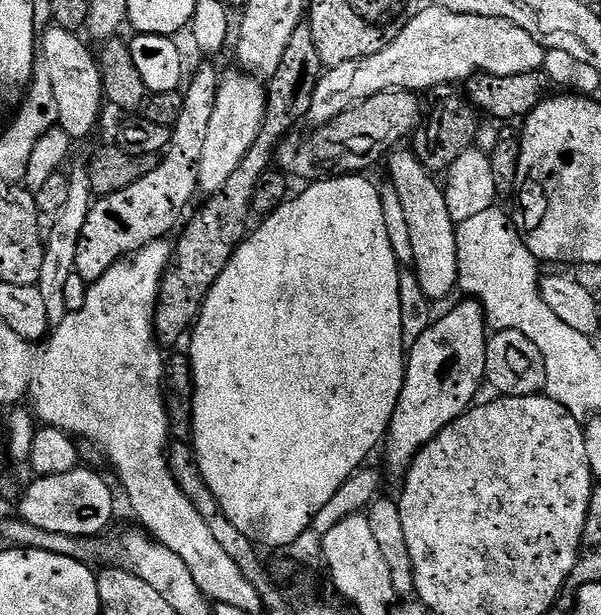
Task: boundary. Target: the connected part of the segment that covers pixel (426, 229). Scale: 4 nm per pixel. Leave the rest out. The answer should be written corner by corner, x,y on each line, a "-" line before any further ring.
395,150
390,153
386,157
385,165
387,164
387,176
389,179
390,187
393,187
397,190
397,199
401,201
401,207
404,210
405,213
405,223
409,226
409,239
413,242
413,271
415,273
415,276
417,278
417,282
420,283
421,290
424,291
424,294
427,296
427,299
431,302
437,302
437,300
443,300
446,298
447,295
450,294
451,291
455,292
457,288
457,282
458,282
458,260
457,260
457,238
455,237
455,231
456,231
456,223
449,216
449,206
446,205
446,194
444,192
444,185
442,183
439,184
434,175
429,171
426,166
422,164
422,162
416,158
414,151
407,150
407,152
403,152
404,150

